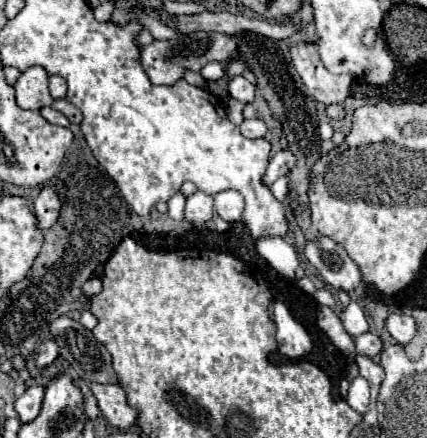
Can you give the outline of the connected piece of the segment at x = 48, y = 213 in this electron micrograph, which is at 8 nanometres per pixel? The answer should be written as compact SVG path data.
M42 186L38 198L34 200L34 214L38 216L38 228L48 230L58 222L60 198L52 186Z

